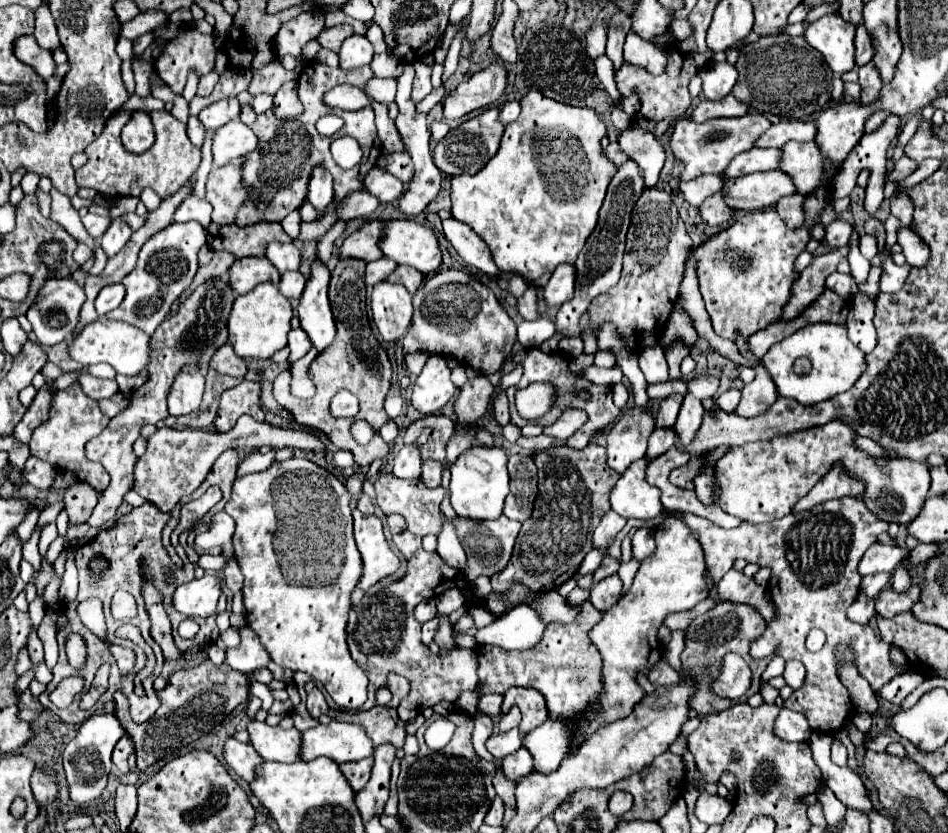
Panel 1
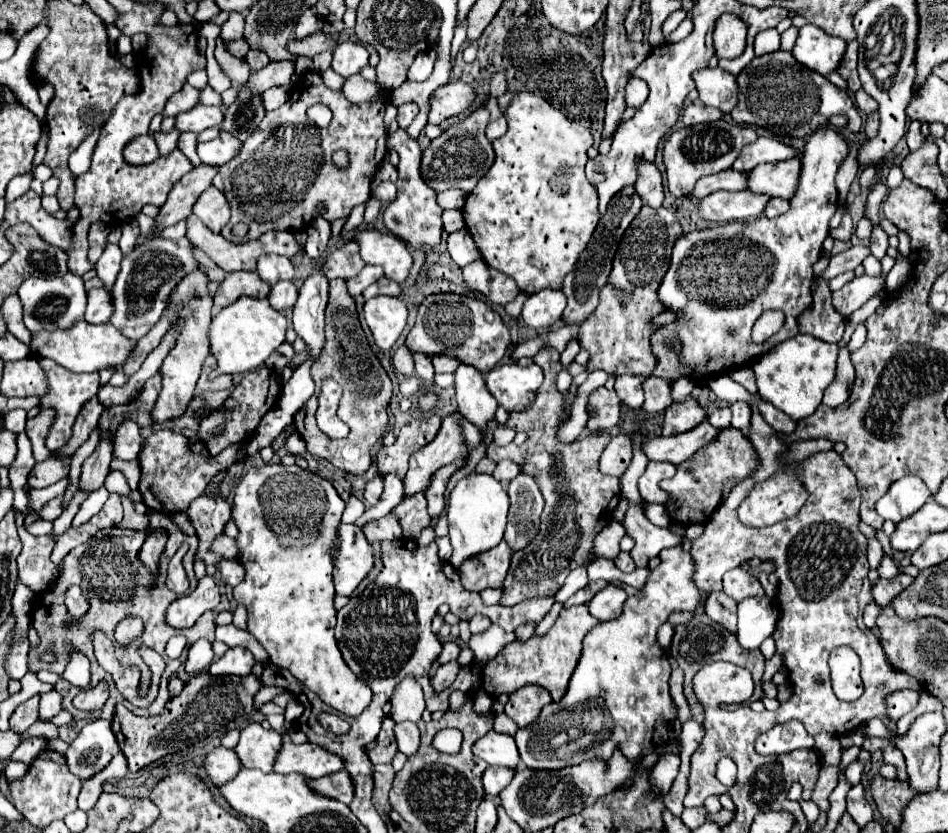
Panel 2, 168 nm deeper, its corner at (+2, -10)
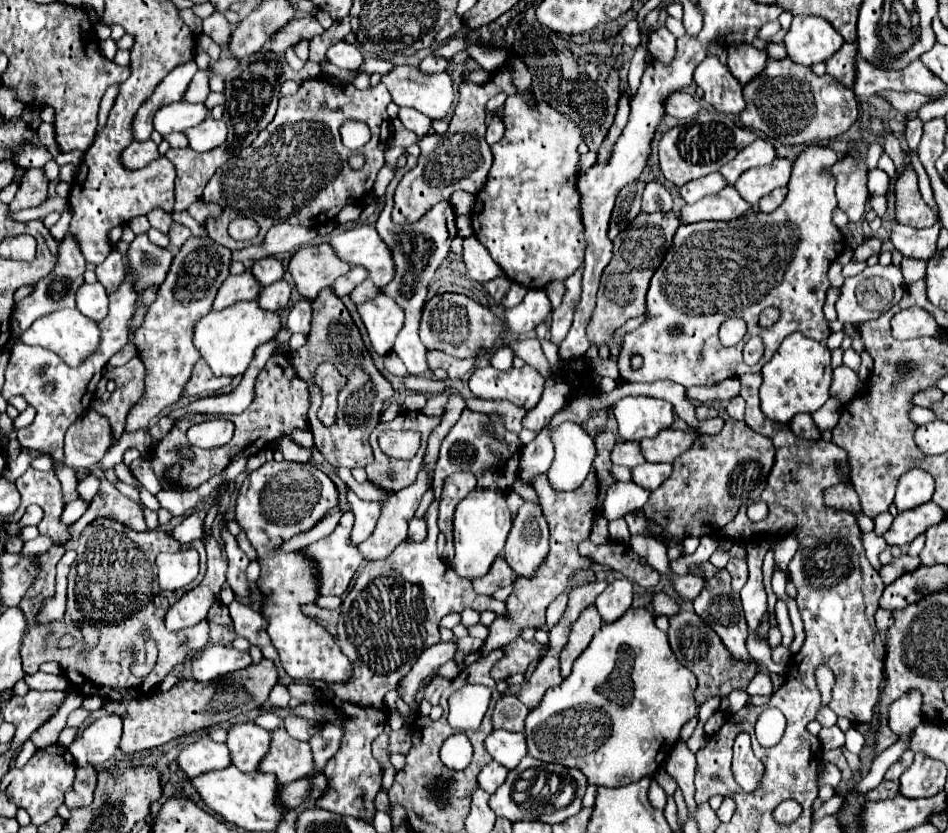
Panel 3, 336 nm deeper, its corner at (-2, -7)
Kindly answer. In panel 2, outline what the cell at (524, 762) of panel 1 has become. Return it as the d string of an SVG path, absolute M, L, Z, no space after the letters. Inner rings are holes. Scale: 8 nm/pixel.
M489 766L483 776L481 776L481 784L485 788L485 794L489 796L497 796L505 786L507 782L511 780L511 776L515 774L515 770L509 770L509 768L499 768L499 766Z

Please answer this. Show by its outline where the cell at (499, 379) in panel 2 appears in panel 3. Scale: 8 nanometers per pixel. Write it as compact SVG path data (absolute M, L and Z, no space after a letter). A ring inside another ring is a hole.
M489 365L483 369L475 369L469 379L469 387L479 399L509 401L525 409L531 409L539 403L543 383L545 377L529 365L525 365L523 369L511 367L507 371L499 371Z

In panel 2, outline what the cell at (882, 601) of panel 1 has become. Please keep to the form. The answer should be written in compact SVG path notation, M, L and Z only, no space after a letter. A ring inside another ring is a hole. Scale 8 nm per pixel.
M899 572L895 578L887 580L887 578L879 578L877 584L873 586L873 598L875 602L885 608L889 606L889 602L893 600L893 596L897 596L901 590L905 590L905 586L909 586L913 582L913 576Z

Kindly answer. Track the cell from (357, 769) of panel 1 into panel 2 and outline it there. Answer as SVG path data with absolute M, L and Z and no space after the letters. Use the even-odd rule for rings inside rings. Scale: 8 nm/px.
M345 770L327 774L319 780L309 780L307 784L315 794L339 800L343 804L349 804L349 798L353 798L353 782L349 782L349 774L345 774Z

